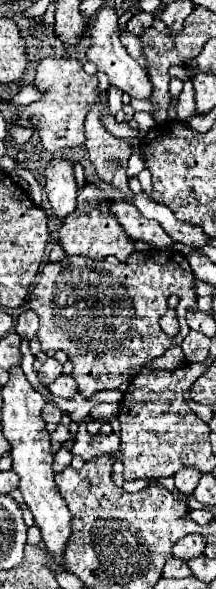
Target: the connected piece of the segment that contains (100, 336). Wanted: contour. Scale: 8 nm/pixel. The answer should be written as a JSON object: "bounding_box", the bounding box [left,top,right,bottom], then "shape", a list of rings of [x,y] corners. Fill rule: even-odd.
{"bounding_box":[28,248,196,398],"shape":[[[172,248],[134,252],[126,264],[116,260],[114,256],[102,260],[90,260],[86,256],[66,256],[60,262],[46,262],[40,274],[40,282],[30,288],[28,308],[34,310],[40,318],[36,338],[42,344],[42,352],[66,352],[74,366],[72,378],[78,384],[78,394],[82,394],[84,398],[92,398],[96,392],[120,388],[124,382],[130,382],[138,372],[142,372],[142,368],[148,368],[148,364],[154,358],[162,356],[168,348],[182,344],[182,340],[190,332],[186,324],[186,312],[196,308],[194,274],[186,256]],[[170,296],[178,296],[176,312],[180,332],[174,338],[168,338],[158,324],[168,310]]]}

